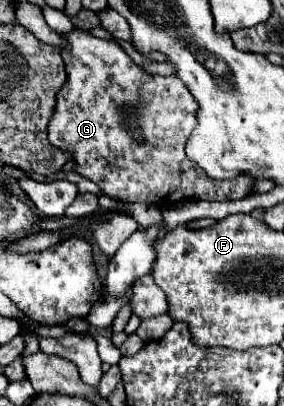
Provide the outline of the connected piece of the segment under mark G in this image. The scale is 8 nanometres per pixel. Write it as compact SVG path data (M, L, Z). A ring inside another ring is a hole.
M75 28L69 34L63 34L63 38L65 38L65 46L61 48L61 56L67 68L67 82L63 84L57 96L55 116L51 118L49 124L49 142L55 148L69 152L73 156L77 164L75 172L95 182L113 200L143 202L143 204L153 204L157 208L161 208L163 204L167 208L187 198L225 202L247 196L255 180L245 176L237 176L231 180L211 180L197 164L191 164L191 160L187 160L185 144L193 132L199 104L193 98L193 94L187 90L187 86L181 82L181 78L147 74L129 58L129 54L117 42L95 38L85 30ZM125 106L137 106L139 120L143 122L143 136L145 136L143 144L131 140L131 136L127 136L121 124L121 112Z

